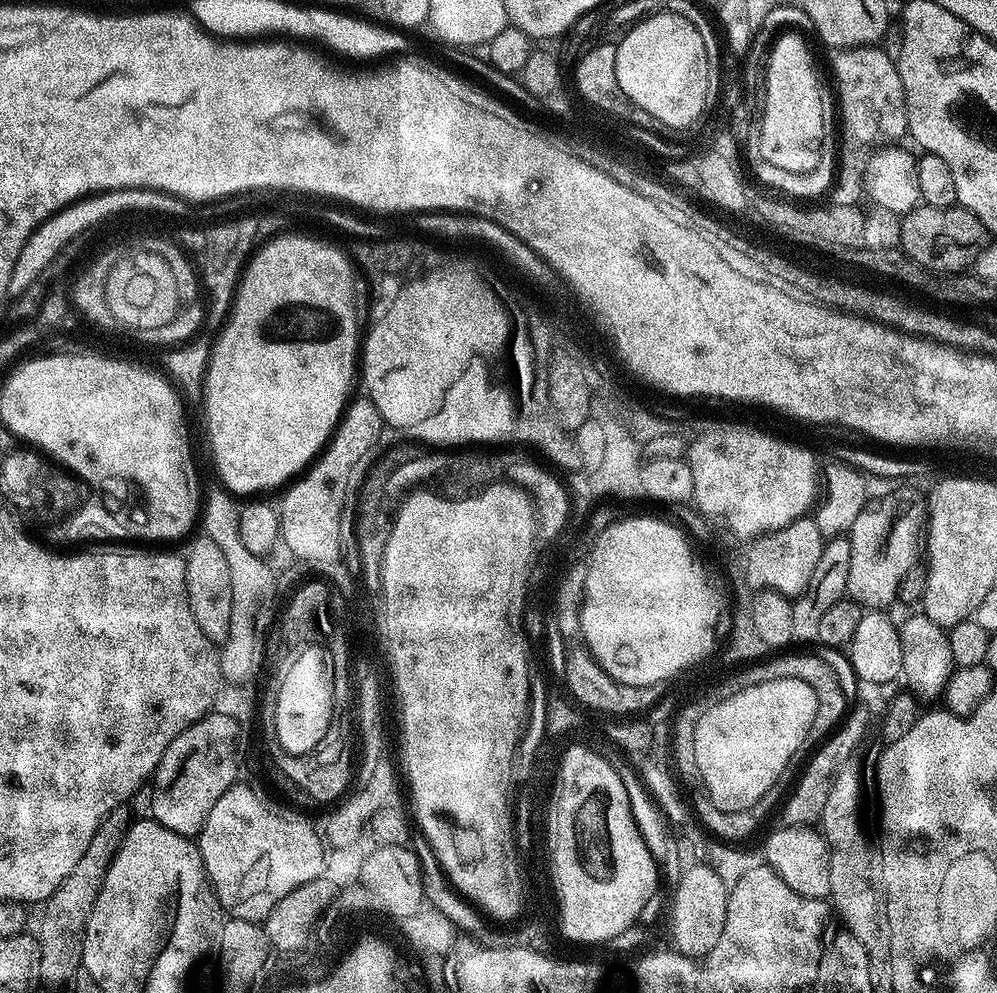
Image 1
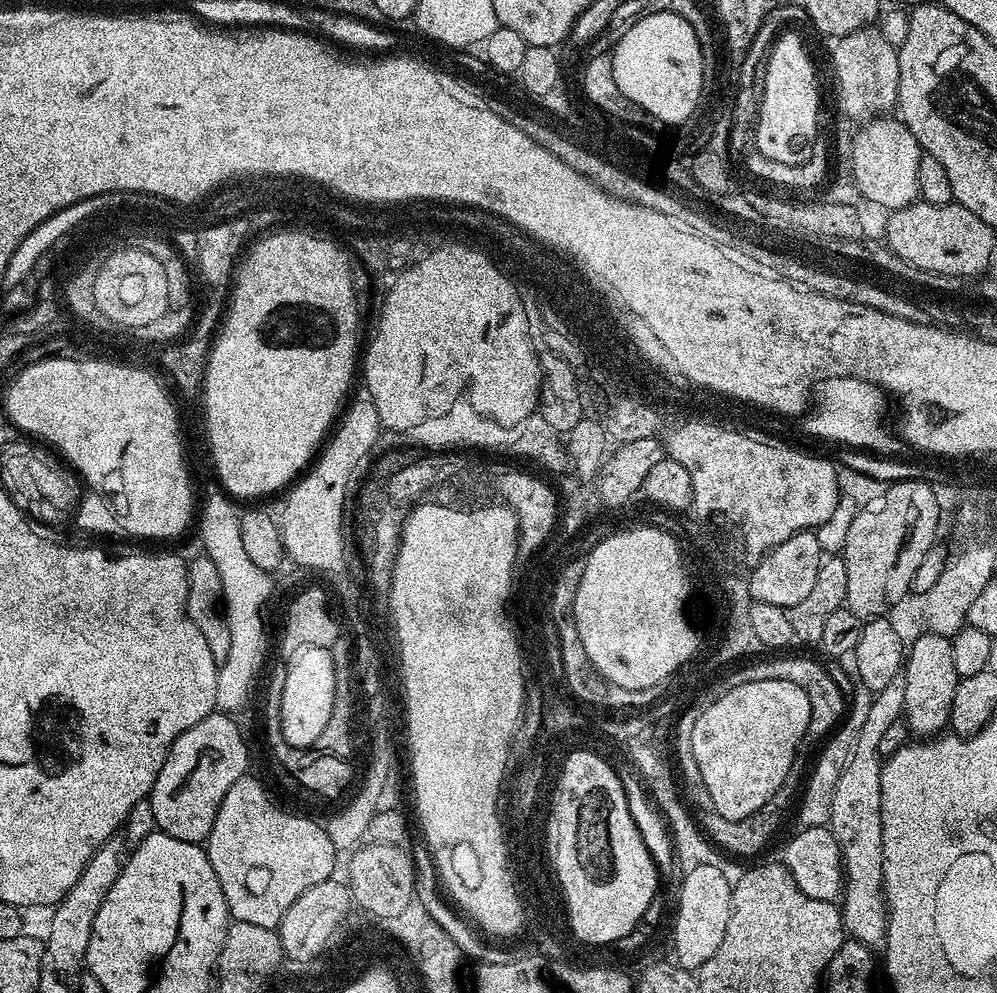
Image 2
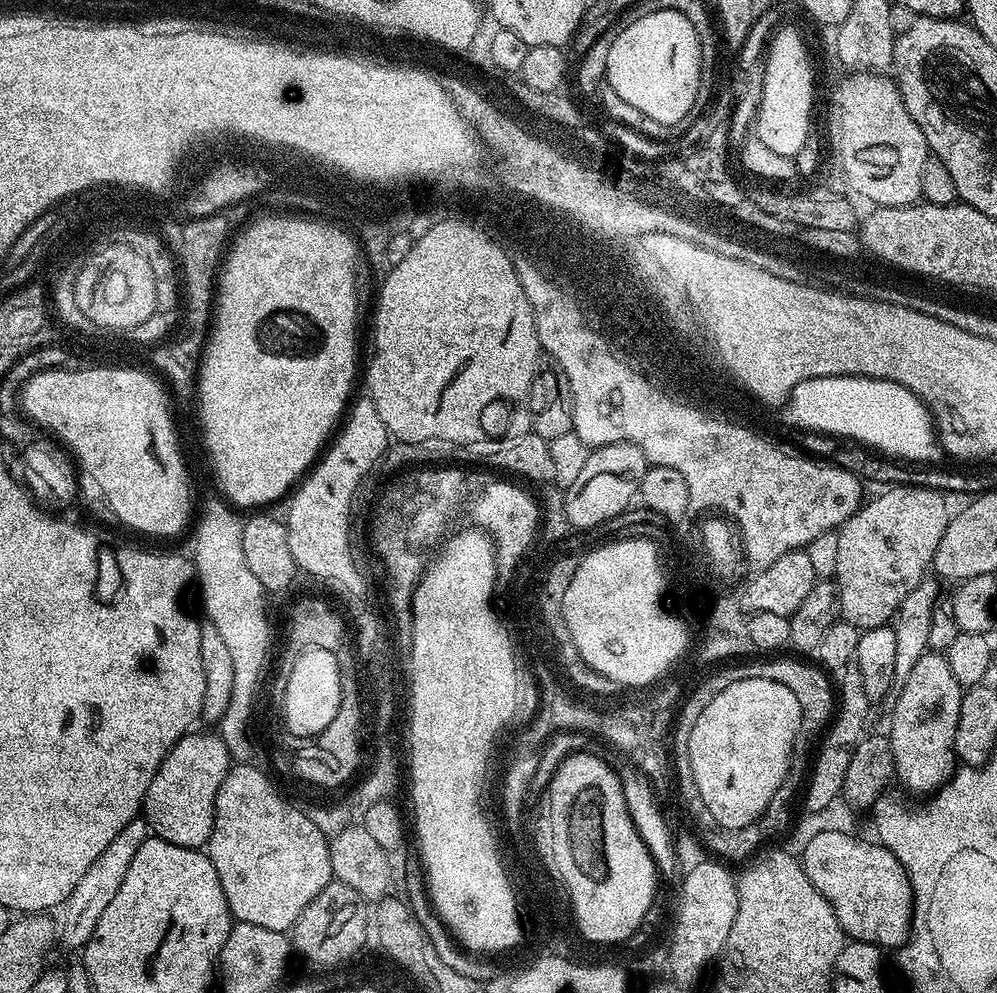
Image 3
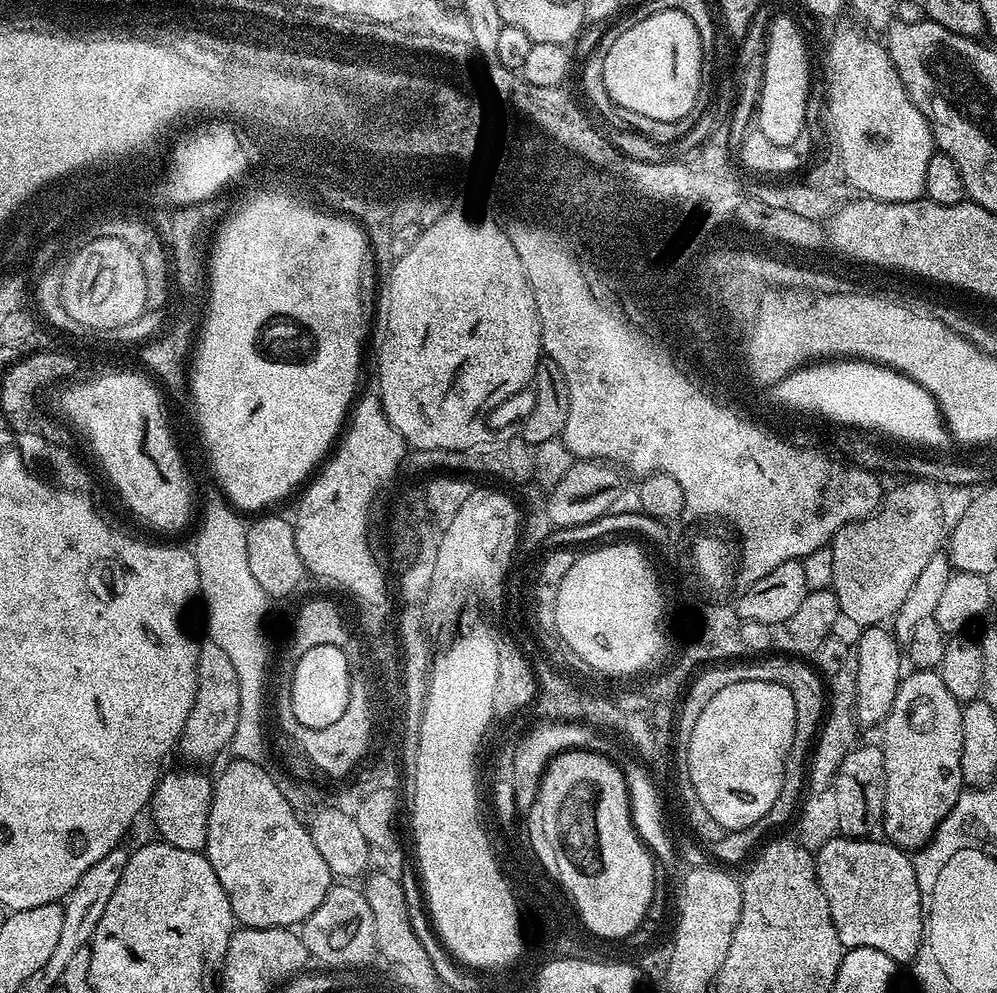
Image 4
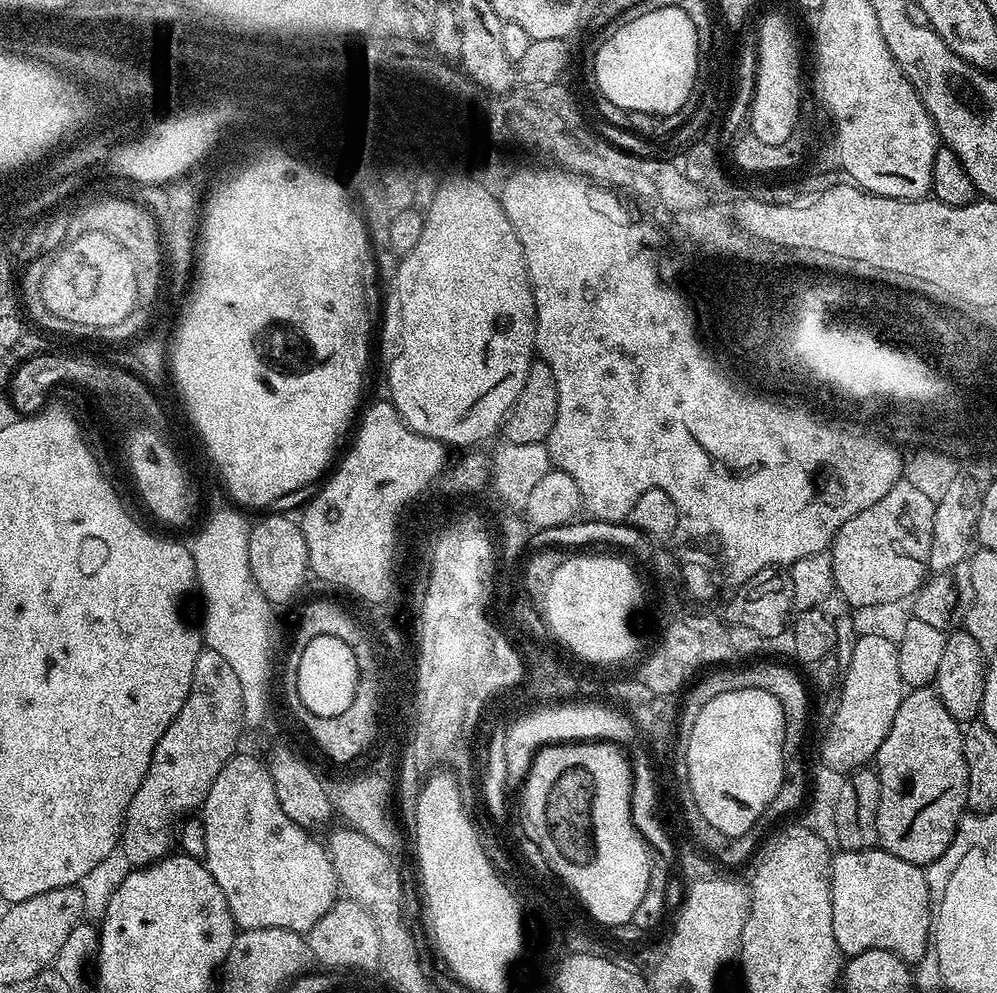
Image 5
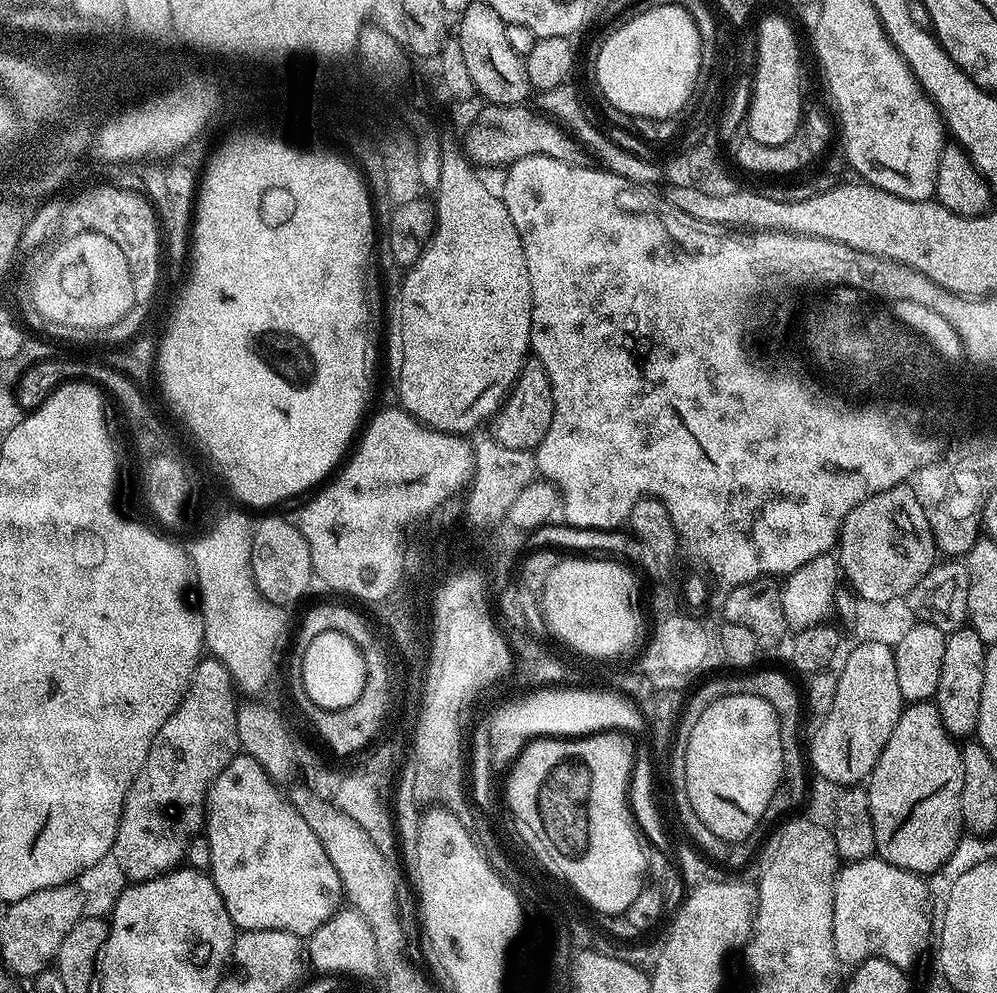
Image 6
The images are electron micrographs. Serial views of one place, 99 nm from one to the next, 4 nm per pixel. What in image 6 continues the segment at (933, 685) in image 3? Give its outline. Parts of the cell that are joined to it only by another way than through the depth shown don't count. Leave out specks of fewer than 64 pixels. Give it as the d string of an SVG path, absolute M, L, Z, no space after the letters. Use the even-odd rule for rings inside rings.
M918 700L909 703L901 711L898 722L894 726L894 731L890 733L890 738L886 742L886 746L882 750L882 754L878 758L878 762L874 766L872 775L866 784L868 797L870 798L870 812L872 814L872 821L874 822L875 855L879 859L890 862L907 872L915 872L918 876L927 877L929 874L938 871L952 857L954 850L958 846L960 837L965 831L964 815L962 814L962 782L964 781L964 775L962 774L962 754L960 753L960 749L961 745L948 733L946 726L942 724L942 714L938 714L935 703L927 700Z

